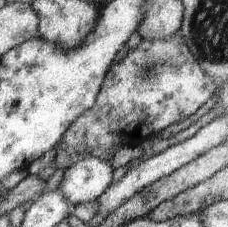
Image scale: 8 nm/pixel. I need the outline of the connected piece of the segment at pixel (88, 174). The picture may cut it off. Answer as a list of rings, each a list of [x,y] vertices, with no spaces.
[[[86,157],[65,169],[58,189],[70,205],[76,206],[97,200],[112,185],[112,181],[114,171],[110,161]]]

